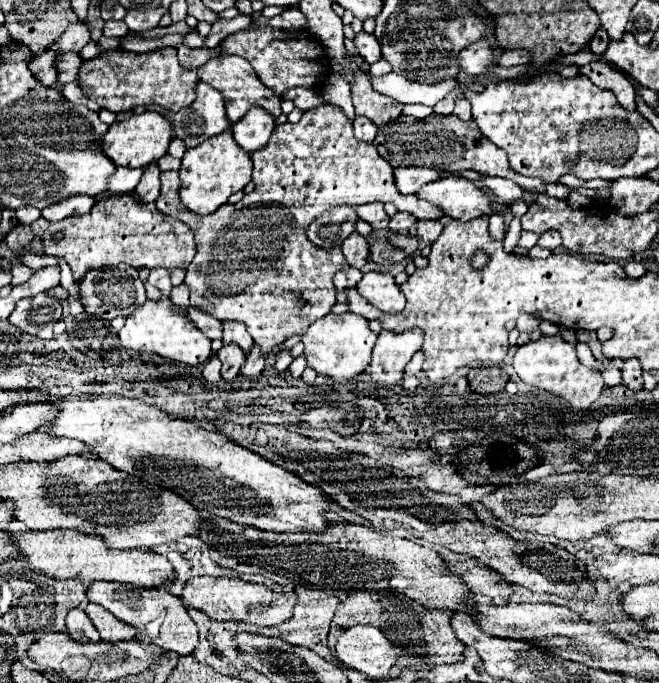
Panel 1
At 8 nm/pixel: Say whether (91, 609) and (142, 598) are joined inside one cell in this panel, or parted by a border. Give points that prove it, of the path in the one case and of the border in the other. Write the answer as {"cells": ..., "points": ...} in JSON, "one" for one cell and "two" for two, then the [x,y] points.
{"cells":"two","points":[[88,602],[104,607],[109,613],[115,615],[119,621],[127,623],[128,626],[136,627],[138,634],[135,635],[135,638]]}

